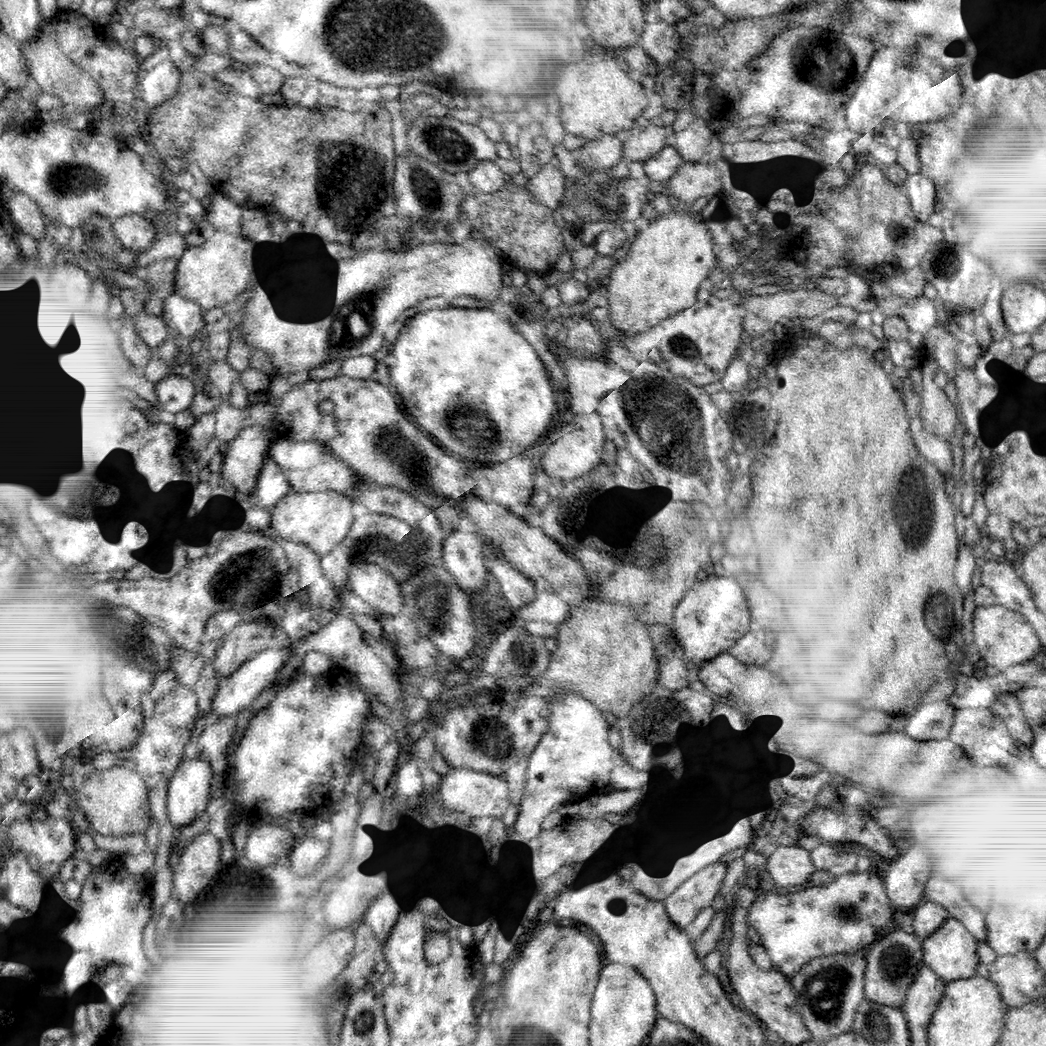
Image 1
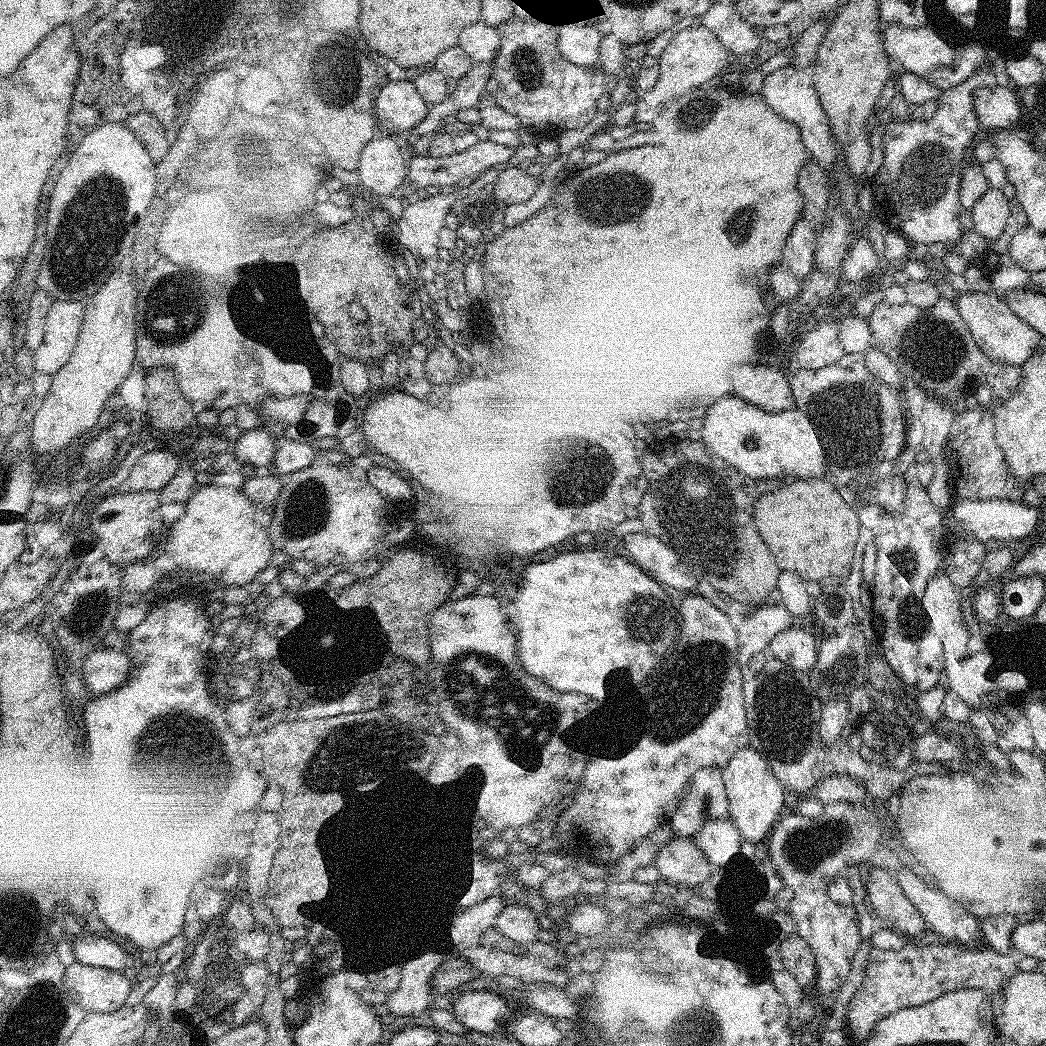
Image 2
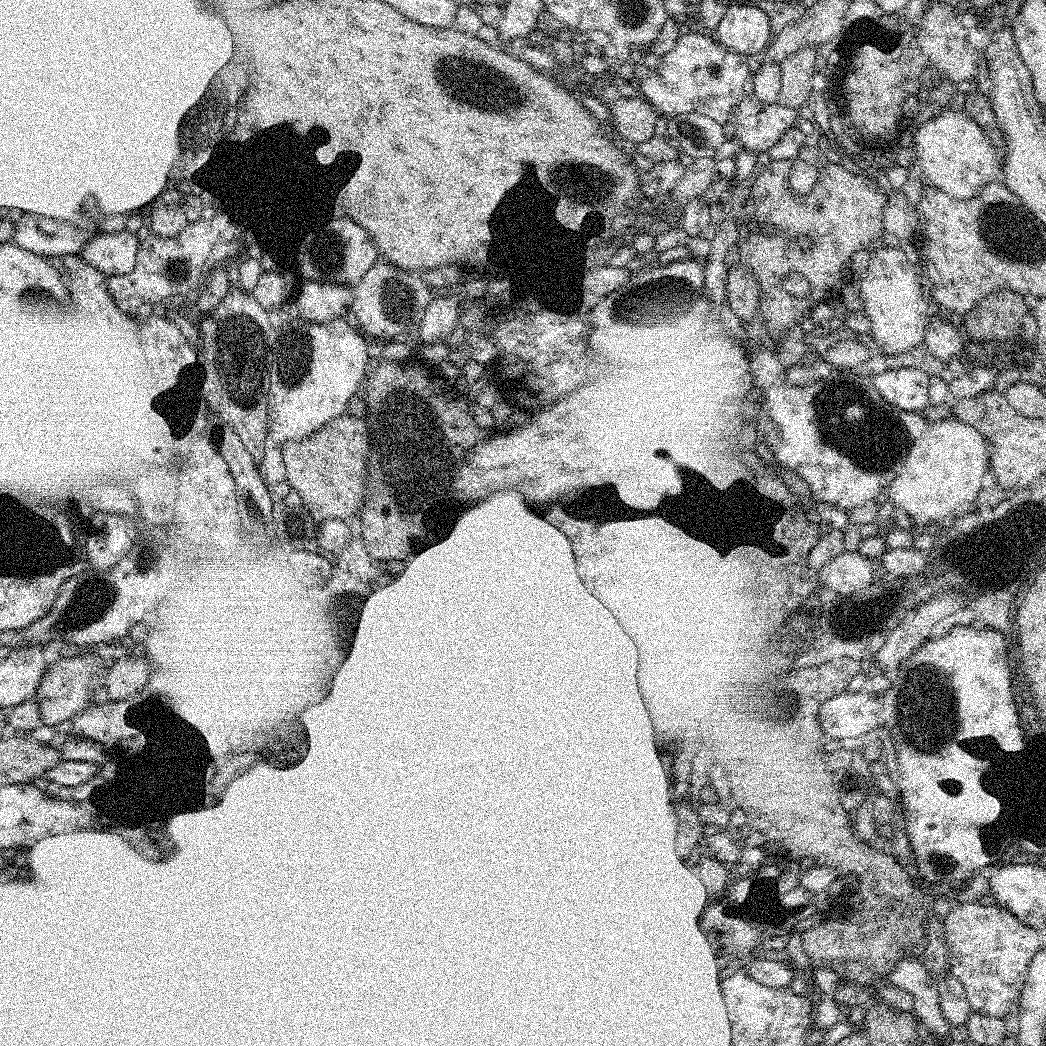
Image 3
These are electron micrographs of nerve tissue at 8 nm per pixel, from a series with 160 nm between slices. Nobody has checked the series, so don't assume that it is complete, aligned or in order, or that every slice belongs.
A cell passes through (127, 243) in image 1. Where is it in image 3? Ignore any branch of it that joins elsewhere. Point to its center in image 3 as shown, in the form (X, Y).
(706, 878)

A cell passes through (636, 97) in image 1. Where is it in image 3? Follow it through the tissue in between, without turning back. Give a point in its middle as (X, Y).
(945, 468)

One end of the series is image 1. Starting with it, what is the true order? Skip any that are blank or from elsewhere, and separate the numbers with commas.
1, 2, 3

